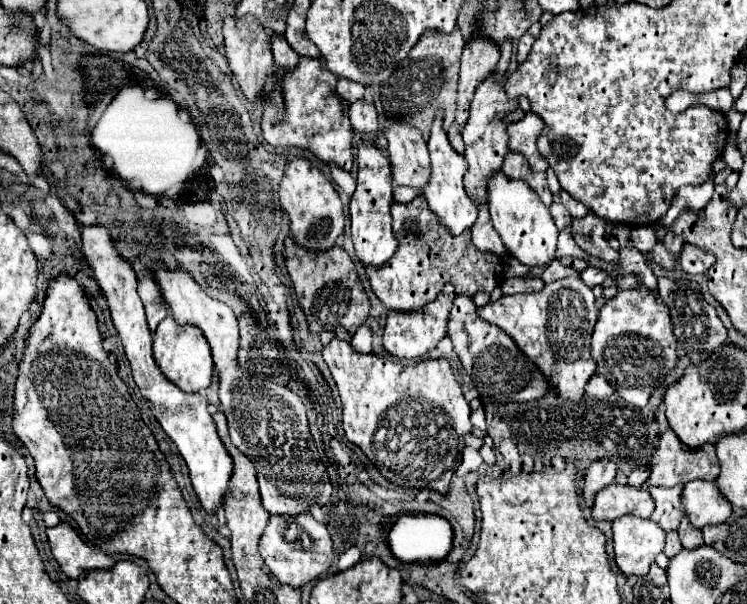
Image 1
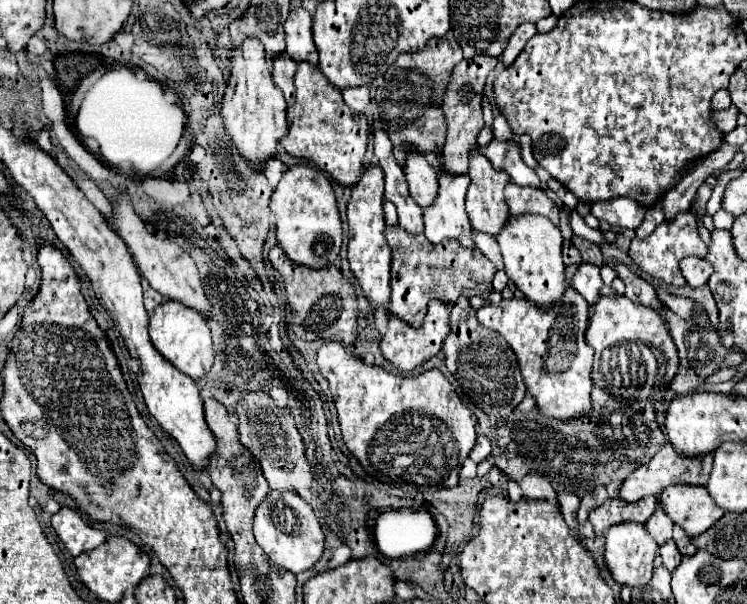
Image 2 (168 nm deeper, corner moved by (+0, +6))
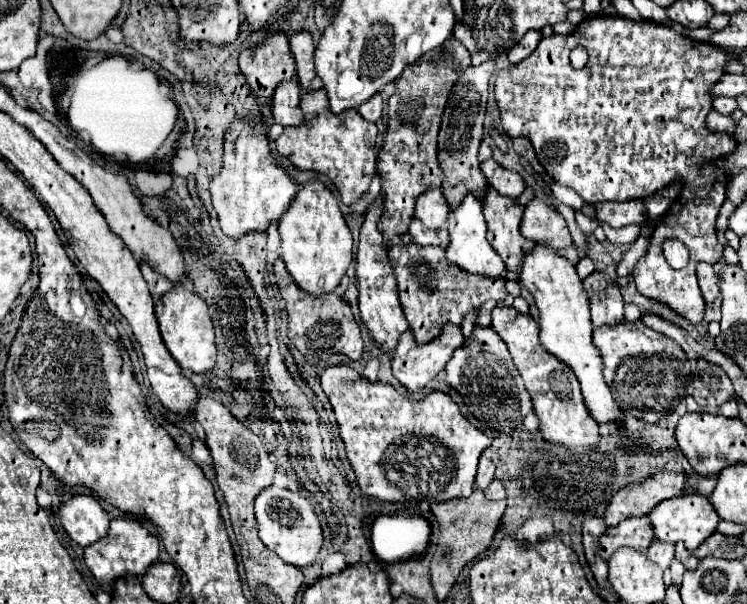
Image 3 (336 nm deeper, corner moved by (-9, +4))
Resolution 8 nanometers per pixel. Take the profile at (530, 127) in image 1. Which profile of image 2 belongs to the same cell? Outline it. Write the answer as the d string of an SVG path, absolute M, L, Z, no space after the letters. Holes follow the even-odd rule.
M492 140L488 146L480 148L480 152L490 160L494 170L506 172L510 180L518 186L532 186L540 184L536 172L528 168L520 156L520 148L514 142L500 142Z

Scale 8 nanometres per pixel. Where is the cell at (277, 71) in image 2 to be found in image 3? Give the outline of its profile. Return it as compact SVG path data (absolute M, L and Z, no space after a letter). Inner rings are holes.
M295 78L281 82L275 88L275 94L271 100L273 120L277 124L281 124L283 128L299 126L303 122L303 110L299 108L299 98L301 98L301 90L299 90L299 82L295 82Z

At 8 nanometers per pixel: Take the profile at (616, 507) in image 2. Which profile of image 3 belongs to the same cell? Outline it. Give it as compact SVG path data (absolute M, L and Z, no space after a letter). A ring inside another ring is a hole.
M649 516L623 520L619 526L609 526L603 532L603 536L599 538L601 556L605 560L609 560L611 554L621 546L631 546L635 550L645 550L645 548L649 548L653 538L655 538L655 534L651 534Z

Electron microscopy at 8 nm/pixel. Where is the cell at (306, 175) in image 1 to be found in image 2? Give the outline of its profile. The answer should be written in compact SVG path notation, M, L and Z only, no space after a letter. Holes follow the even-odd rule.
M306 164L288 168L272 194L270 210L276 216L278 246L294 264L306 268L326 268L336 262L342 246L342 220L332 186L318 168Z

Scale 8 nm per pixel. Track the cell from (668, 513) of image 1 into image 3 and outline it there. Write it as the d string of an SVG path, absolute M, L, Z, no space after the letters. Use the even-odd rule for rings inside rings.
M657 538L651 542L651 546L647 550L647 556L655 564L659 564L663 570L669 568L669 564L673 560L673 554L675 554L675 544L671 544L671 542L659 542Z

